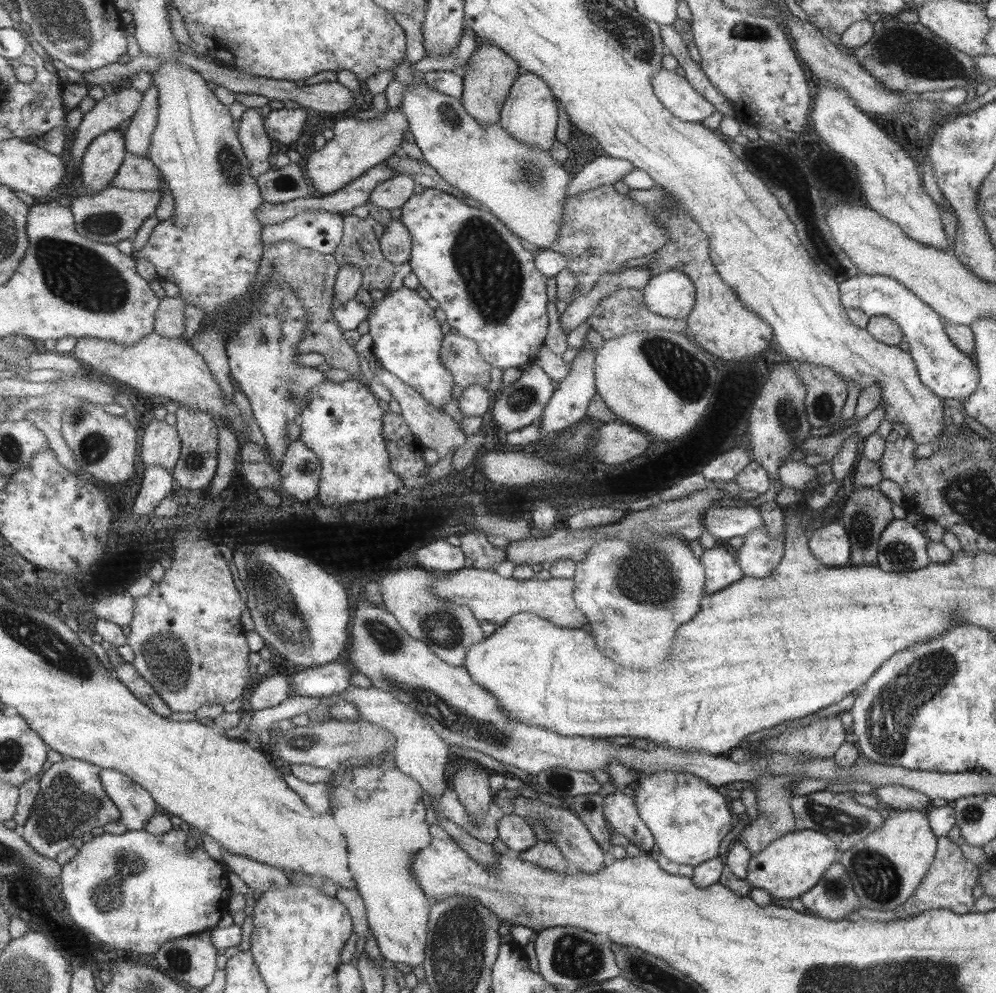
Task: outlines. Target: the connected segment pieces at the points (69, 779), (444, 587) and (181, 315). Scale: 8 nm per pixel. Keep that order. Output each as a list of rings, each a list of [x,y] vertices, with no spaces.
[[[65,758],[52,764],[41,777],[40,792],[29,821],[20,833],[39,854],[47,858],[57,858],[59,852],[69,846],[79,845],[83,834],[93,828],[109,825],[122,818],[122,812],[105,791],[101,782],[102,769],[84,759]]]
[[[463,568],[449,573],[436,573],[439,577],[429,577],[429,590],[454,603],[469,607],[477,619],[487,620],[495,627],[503,626],[509,617],[517,613],[531,613],[548,619],[558,627],[579,629],[588,618],[579,610],[573,596],[574,582],[566,578],[546,580],[503,578],[493,570]]]
[[[167,298],[161,300],[160,310],[157,312],[154,331],[167,338],[181,338],[187,330],[187,316],[185,308],[187,301],[183,298]]]

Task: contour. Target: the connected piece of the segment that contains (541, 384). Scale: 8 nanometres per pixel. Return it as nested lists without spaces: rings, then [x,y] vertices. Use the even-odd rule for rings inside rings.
[[[535,364],[525,365],[525,369],[521,369],[521,372],[514,382],[498,389],[495,402],[491,405],[491,418],[495,426],[504,434],[520,430],[537,421],[543,414],[544,406],[555,392],[553,380],[541,370],[541,367]]]

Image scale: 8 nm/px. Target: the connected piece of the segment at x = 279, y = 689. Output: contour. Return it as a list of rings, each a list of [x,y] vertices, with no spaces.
[[[267,674],[252,692],[249,699],[250,708],[253,711],[265,710],[283,702],[288,697],[286,677],[280,674]]]

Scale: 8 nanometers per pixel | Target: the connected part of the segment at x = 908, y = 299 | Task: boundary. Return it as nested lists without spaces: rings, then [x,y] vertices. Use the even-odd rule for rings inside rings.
[[[853,276],[839,284],[840,301],[846,311],[857,310],[863,312],[863,315],[869,319],[871,317],[889,318],[891,322],[895,322],[900,327],[901,333],[905,335],[905,342],[908,344],[908,354],[912,356],[913,362],[916,364],[916,370],[919,372],[920,381],[932,390],[939,398],[962,398],[968,397],[975,392],[977,384],[979,384],[980,375],[972,356],[967,356],[961,352],[948,337],[945,326],[939,322],[940,316],[933,311],[928,303],[923,303],[913,292],[909,291],[903,284],[897,283],[895,279],[889,276]]]

